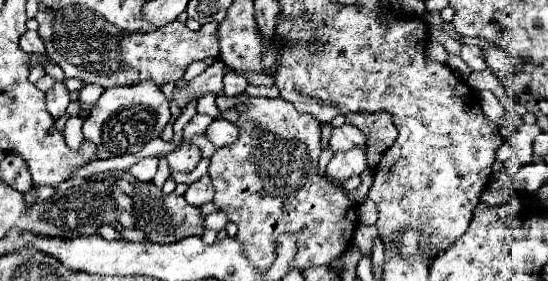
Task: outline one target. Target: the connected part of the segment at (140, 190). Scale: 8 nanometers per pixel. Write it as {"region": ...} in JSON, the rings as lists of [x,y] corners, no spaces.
{"region":[[[134,181],[134,215],[136,215],[136,225],[134,229],[140,229],[146,233],[146,239],[152,243],[176,243],[184,237],[190,235],[202,235],[204,233],[204,221],[198,215],[198,209],[188,205],[184,197],[178,197],[176,193],[170,195],[160,195],[158,187],[154,183],[140,183]]]}

